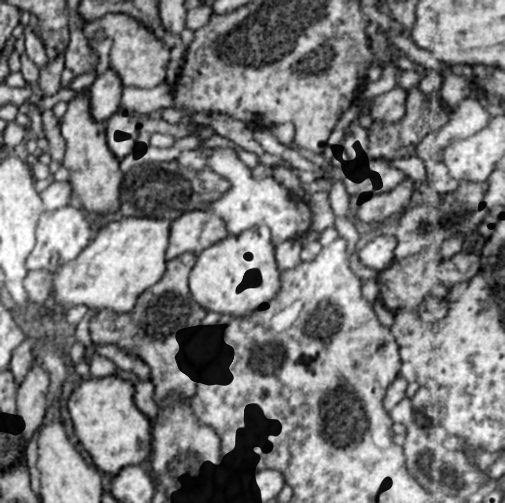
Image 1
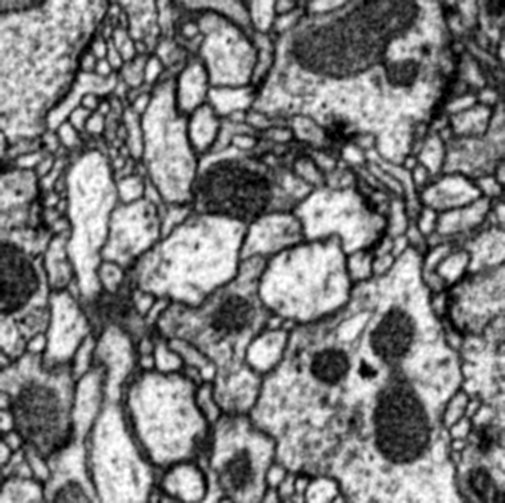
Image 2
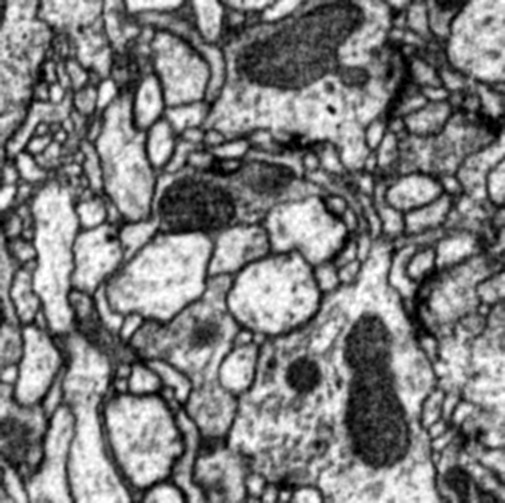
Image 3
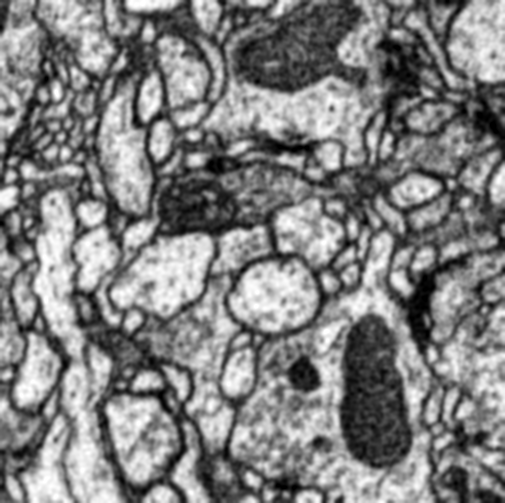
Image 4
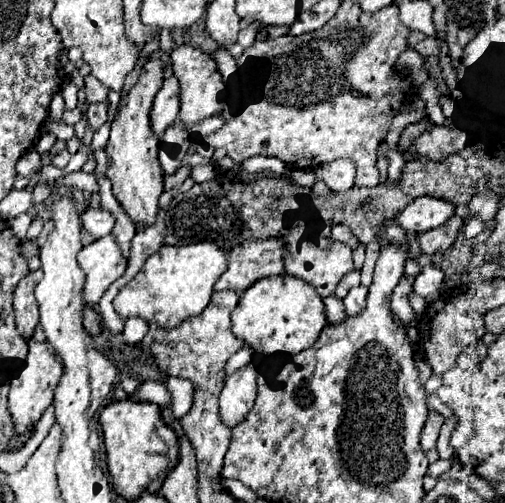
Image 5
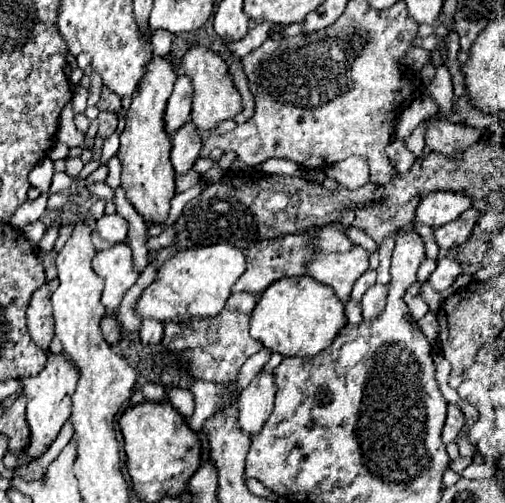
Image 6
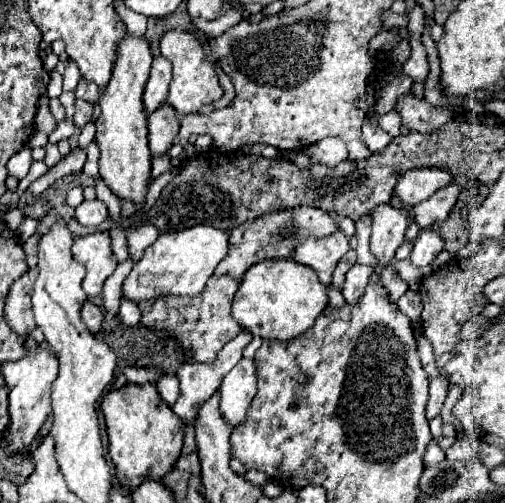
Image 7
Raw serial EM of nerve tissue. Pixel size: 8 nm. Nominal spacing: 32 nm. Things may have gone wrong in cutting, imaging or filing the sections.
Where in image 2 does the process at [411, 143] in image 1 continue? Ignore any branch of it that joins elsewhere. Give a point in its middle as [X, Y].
[474, 157]

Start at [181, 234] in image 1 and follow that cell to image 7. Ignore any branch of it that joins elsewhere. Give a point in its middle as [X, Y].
[270, 237]

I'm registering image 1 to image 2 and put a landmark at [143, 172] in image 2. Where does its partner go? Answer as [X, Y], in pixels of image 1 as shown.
[65, 180]

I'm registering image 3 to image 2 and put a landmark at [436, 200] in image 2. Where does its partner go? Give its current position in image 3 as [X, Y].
[397, 202]

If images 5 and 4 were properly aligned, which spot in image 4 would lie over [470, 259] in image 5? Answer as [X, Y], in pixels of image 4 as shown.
[464, 231]

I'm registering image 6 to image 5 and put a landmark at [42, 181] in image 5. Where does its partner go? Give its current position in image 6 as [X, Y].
[55, 188]

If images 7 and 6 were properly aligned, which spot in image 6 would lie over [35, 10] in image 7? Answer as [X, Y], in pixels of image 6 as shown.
[61, 23]

